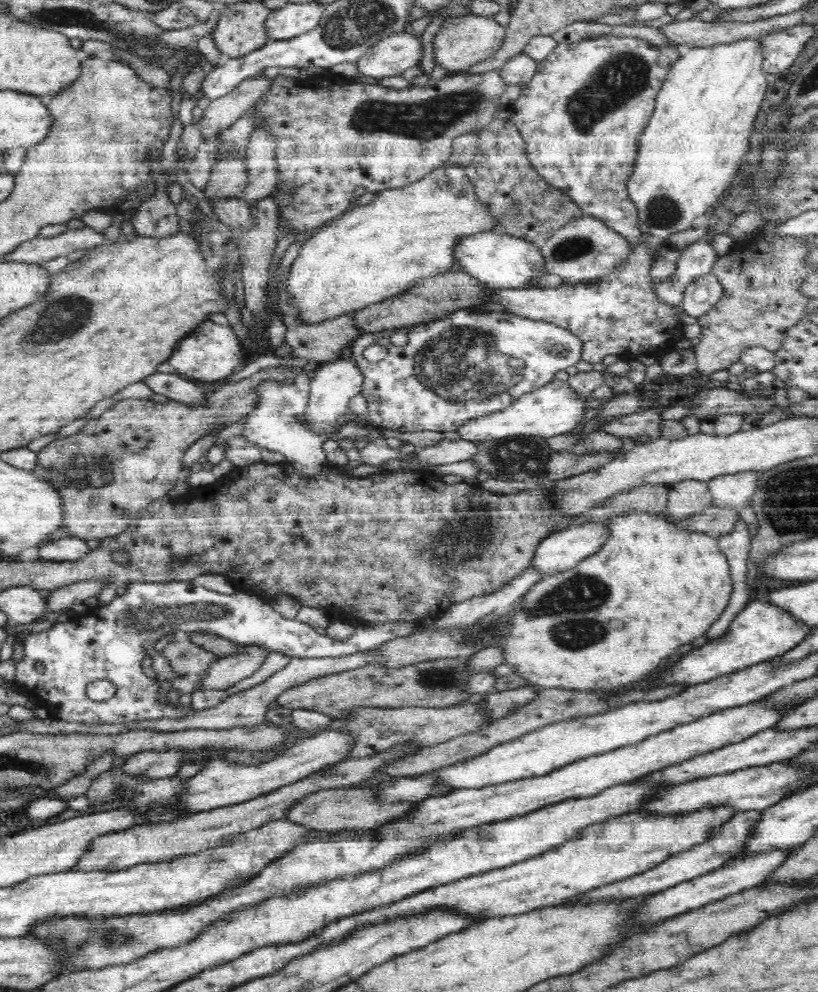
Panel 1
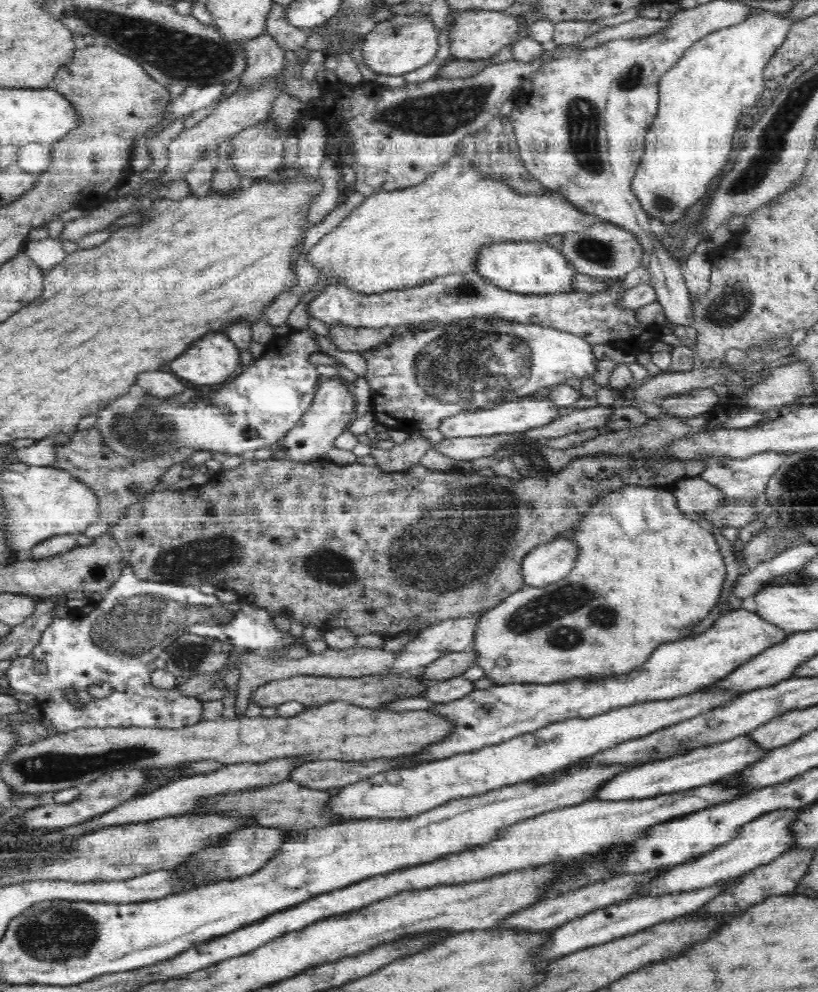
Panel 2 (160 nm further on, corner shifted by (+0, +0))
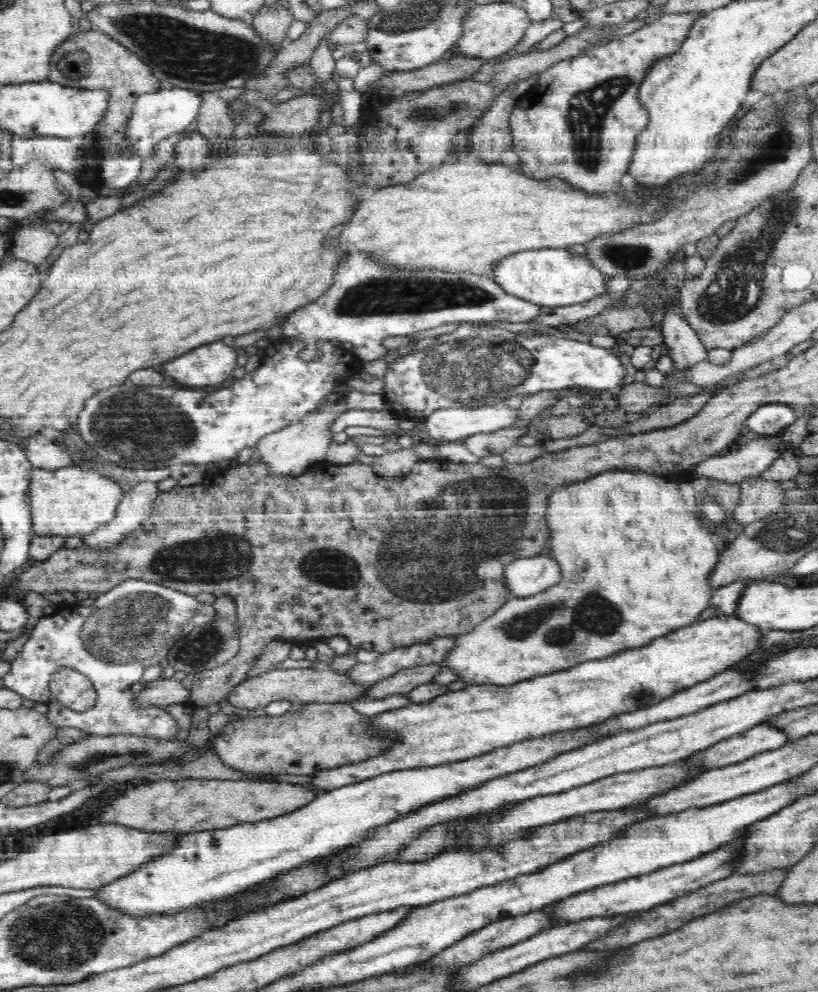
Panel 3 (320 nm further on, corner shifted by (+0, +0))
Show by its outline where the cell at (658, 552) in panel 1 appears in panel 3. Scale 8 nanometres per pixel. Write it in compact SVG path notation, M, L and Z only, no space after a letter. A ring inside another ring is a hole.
M610 472L610 473L602 473L597 477L594 477L590 481L586 481L586 486L570 486L570 490L562 490L562 494L554 494L554 502L550 502L550 526L554 526L554 534L550 534L550 554L553 554L553 558L557 559L557 562L560 563L561 567L561 580L557 582L556 585L550 586L549 589L543 590L542 592L535 594L534 596L526 597L526 598L509 598L502 607L499 608L495 614L492 614L490 617L486 618L486 620L480 622L478 626L474 626L474 628L467 632L466 634L460 635L457 638L457 641L454 643L454 646L449 650L449 653L440 660L439 664L443 667L445 666L448 670L455 670L457 674L457 678L459 680L463 680L466 684L470 685L513 685L520 681L528 681L534 677L540 676L548 676L551 672L558 672L559 670L564 670L567 668L572 668L573 666L584 664L587 660L596 660L601 658L606 658L607 656L612 656L617 652L628 650L631 648L640 648L641 646L648 645L650 641L656 640L658 637L664 637L665 634L670 632L674 632L676 629L681 629L682 627L692 625L694 622L698 622L698 617L700 614L710 607L709 600L712 596L714 590L712 589L712 585L710 585L710 576L712 576L712 572L714 568L717 566L717 562L719 561L718 556L721 555L721 552L716 552L716 544L712 544L712 541L715 539L712 534L712 530L705 526L705 523L695 516L694 513L691 513L690 510L685 506L684 496L680 491L680 486L678 486L678 482L676 481L667 481L662 477L652 477L647 474L638 474L638 473L626 473L626 472Z

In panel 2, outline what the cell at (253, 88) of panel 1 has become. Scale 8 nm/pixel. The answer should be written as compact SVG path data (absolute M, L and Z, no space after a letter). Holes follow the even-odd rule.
M266 32L254 40L245 43L246 68L236 85L248 89L257 87L264 79L275 77L284 68L284 49Z

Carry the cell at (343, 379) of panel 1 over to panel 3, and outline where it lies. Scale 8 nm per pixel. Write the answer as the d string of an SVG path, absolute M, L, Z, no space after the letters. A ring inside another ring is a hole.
M345 401L326 404L322 412L310 412L300 422L261 438L256 448L260 450L262 462L273 470L273 476L295 476L296 478L302 475L316 464L316 460L324 460L329 446L333 444L331 440L334 432L329 429L329 424L334 422L342 412L348 410Z

